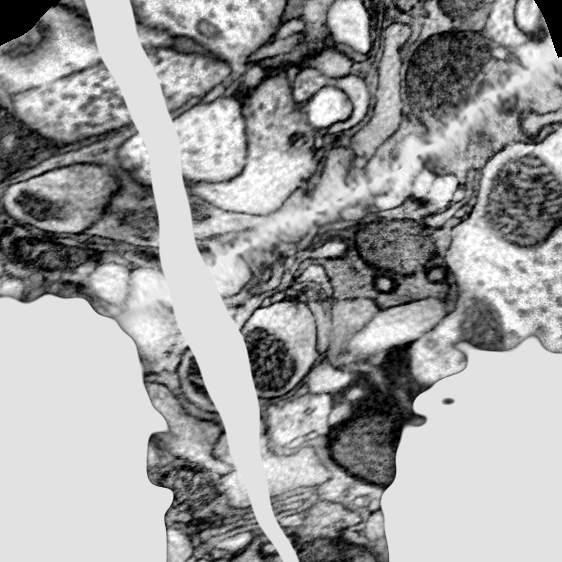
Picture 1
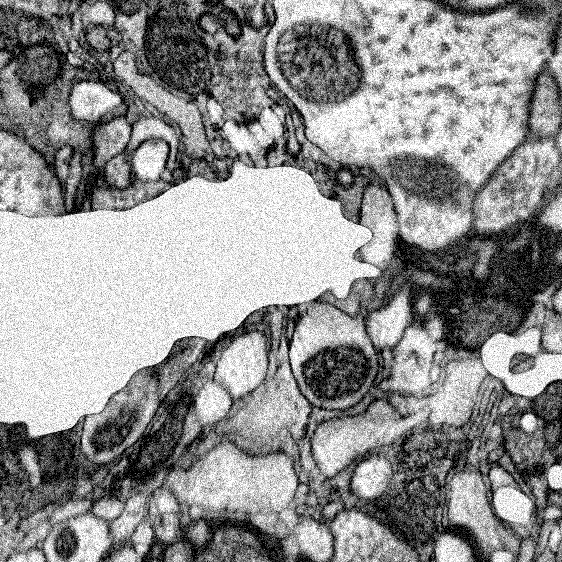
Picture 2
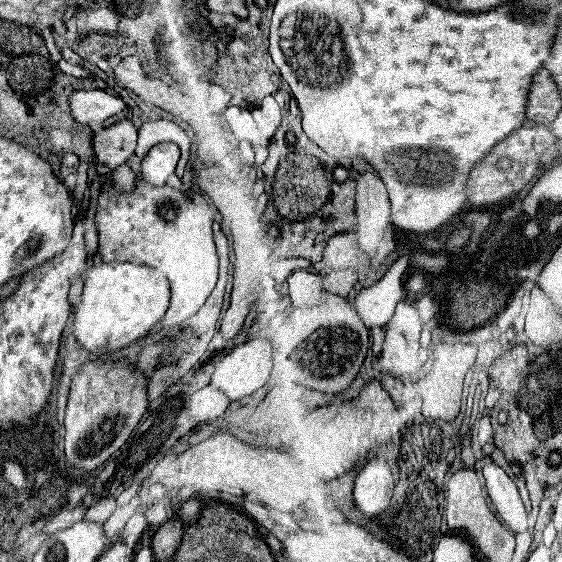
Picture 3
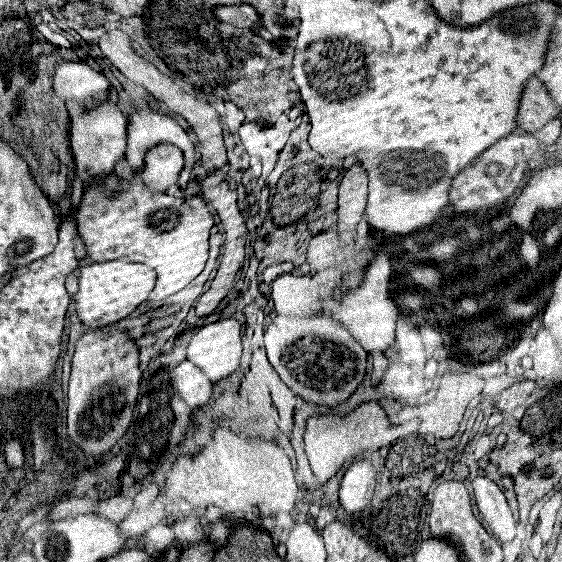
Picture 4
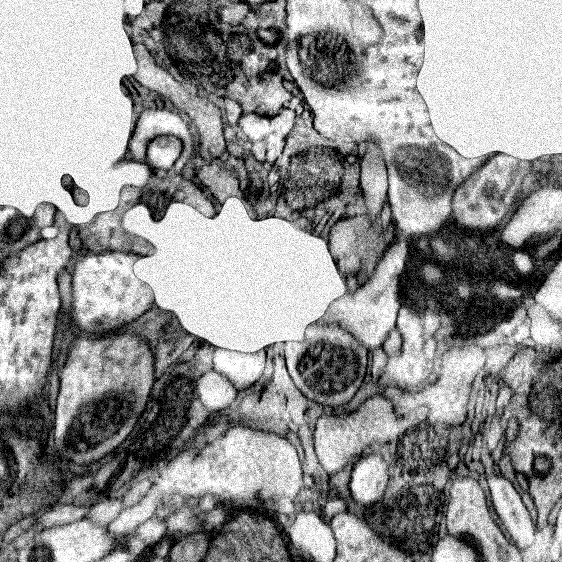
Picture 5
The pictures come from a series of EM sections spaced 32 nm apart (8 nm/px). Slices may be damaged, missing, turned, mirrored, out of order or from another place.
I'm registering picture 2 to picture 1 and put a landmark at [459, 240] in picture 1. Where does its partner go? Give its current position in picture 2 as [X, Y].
[321, 140]

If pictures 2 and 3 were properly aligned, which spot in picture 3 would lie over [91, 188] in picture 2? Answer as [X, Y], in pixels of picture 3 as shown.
[98, 197]

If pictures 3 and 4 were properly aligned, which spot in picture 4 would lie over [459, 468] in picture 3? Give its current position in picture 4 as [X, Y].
[448, 479]

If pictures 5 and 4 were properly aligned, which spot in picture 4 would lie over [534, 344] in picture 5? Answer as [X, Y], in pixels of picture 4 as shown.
[534, 376]

